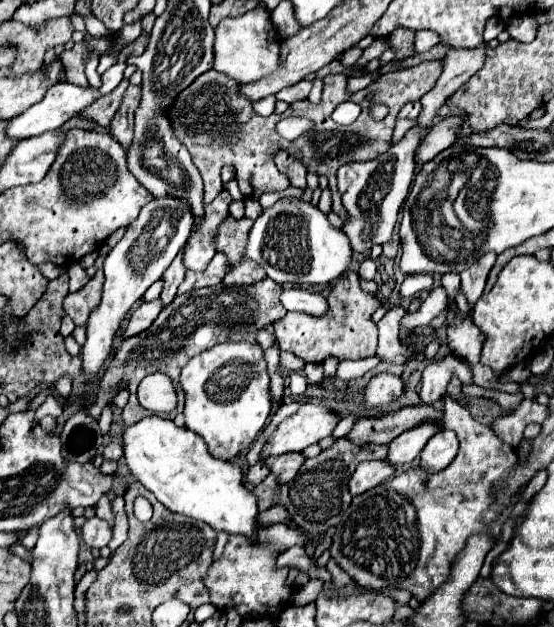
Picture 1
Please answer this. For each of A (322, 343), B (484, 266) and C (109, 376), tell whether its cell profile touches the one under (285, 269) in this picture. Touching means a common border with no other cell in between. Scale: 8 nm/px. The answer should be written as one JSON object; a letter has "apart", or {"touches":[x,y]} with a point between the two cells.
{"A":{"touches":[340,275]},"B":"apart","C":{"touches":[274,281]}}

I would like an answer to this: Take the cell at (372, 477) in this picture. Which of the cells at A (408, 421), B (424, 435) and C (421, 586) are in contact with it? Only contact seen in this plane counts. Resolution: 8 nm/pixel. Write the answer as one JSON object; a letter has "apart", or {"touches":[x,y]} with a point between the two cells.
{"A":"apart","B":{"touches":[390,463]},"C":{"touches":[373,487]}}

